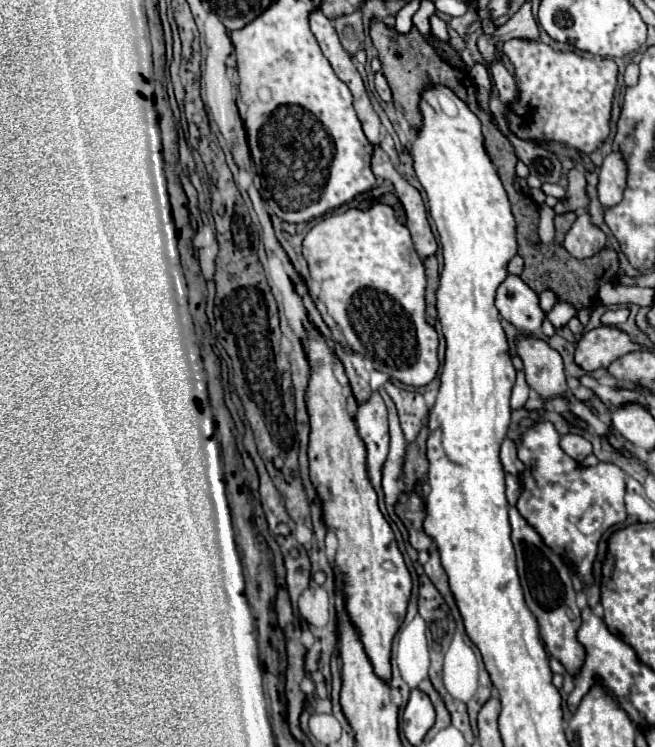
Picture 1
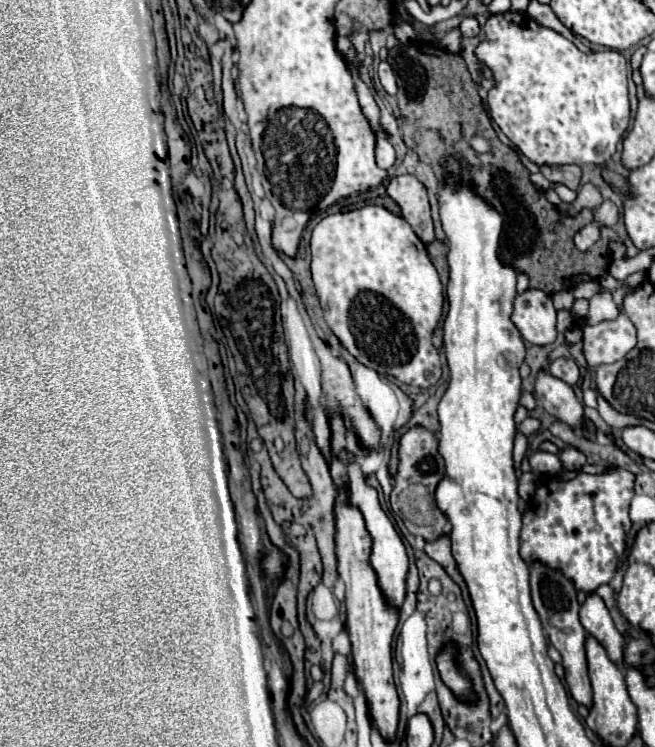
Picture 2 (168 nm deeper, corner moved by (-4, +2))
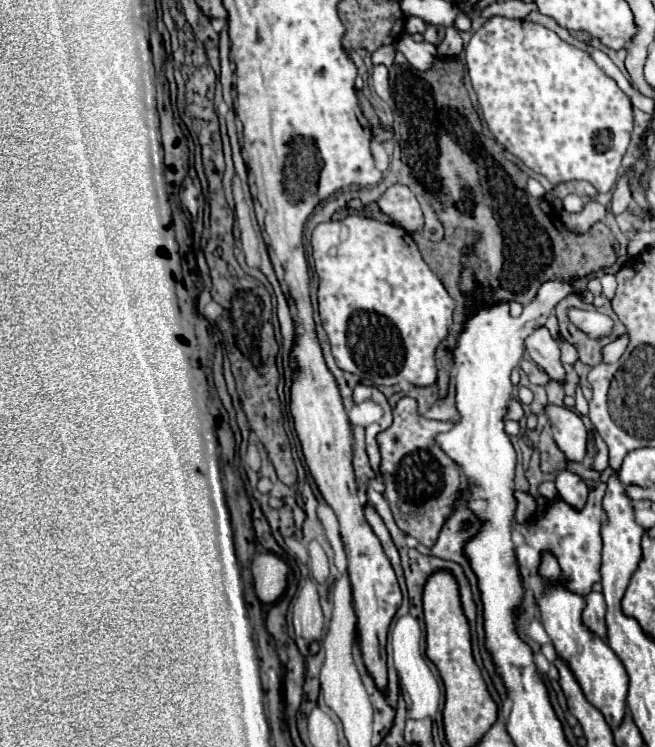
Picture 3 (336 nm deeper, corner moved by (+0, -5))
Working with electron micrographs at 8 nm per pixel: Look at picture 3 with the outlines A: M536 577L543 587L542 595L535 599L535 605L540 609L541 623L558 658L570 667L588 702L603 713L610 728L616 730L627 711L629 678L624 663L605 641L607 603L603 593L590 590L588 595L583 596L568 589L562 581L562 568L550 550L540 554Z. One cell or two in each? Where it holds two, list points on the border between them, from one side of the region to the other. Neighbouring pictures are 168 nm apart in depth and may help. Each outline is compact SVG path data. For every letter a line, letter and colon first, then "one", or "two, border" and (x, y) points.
A: two, border (585, 596), (581, 621), (604, 639)

